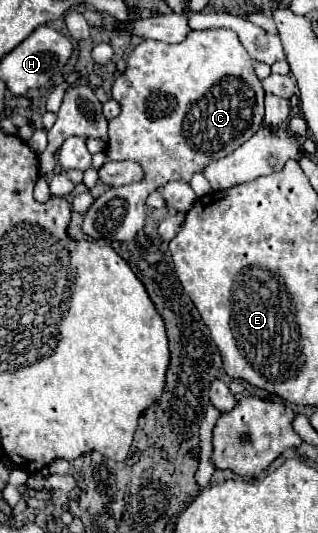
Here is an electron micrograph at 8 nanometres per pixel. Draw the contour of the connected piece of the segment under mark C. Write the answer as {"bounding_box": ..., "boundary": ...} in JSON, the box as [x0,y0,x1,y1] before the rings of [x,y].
{"bounding_box":[83,29,263,241],"boundary":[[[205,29],[205,31],[193,31],[185,41],[177,43],[177,45],[169,45],[169,43],[161,43],[161,41],[155,41],[155,39],[147,39],[143,41],[139,47],[135,47],[135,51],[131,53],[129,61],[127,61],[127,69],[125,73],[115,79],[113,83],[113,89],[111,89],[111,97],[115,101],[121,103],[121,113],[119,117],[111,119],[109,121],[109,141],[107,141],[107,157],[109,159],[131,159],[131,161],[137,161],[141,167],[143,167],[143,181],[139,183],[131,183],[131,185],[123,185],[123,187],[108,188],[104,193],[101,193],[95,203],[89,207],[89,211],[85,213],[85,221],[83,221],[83,231],[93,237],[93,239],[115,239],[115,241],[131,241],[133,235],[137,235],[143,225],[145,225],[145,201],[147,197],[157,191],[159,187],[163,187],[167,181],[183,181],[183,183],[189,183],[191,177],[201,171],[207,163],[215,161],[215,159],[221,159],[229,153],[233,153],[239,145],[243,145],[243,141],[251,139],[261,123],[263,123],[263,87],[261,87],[261,81],[257,79],[255,71],[253,71],[253,59],[249,57],[247,49],[241,45],[239,37],[235,31],[229,31],[229,29]]]}

